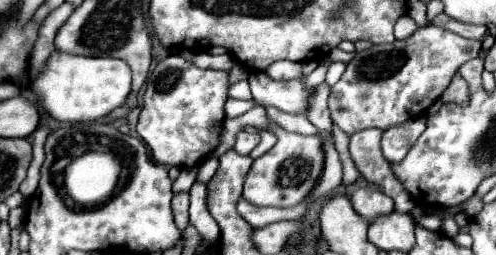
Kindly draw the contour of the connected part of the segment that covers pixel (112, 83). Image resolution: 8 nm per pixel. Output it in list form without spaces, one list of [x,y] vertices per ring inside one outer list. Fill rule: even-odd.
[[[55,50],[29,88],[51,118],[59,122],[91,122],[125,102],[131,92],[131,68],[119,58],[87,58]]]

